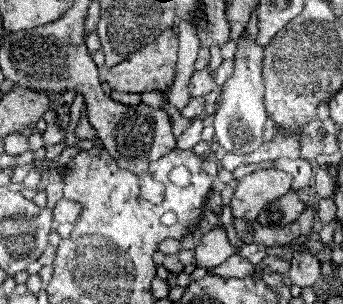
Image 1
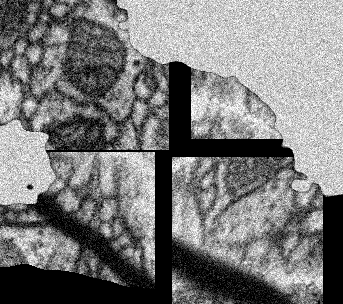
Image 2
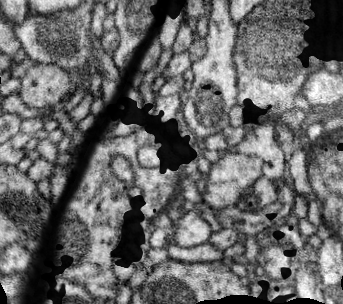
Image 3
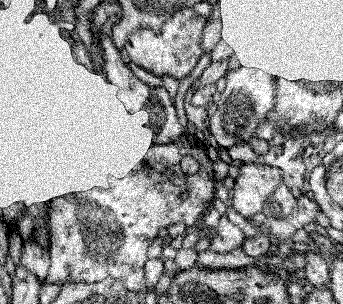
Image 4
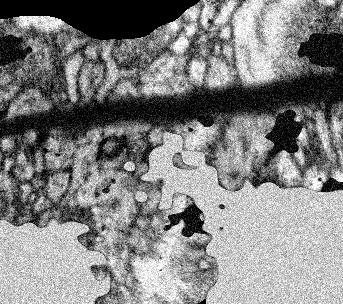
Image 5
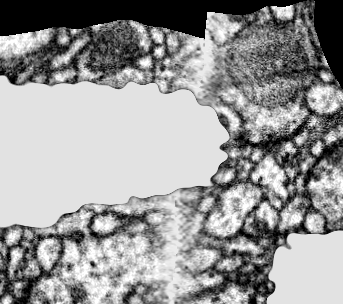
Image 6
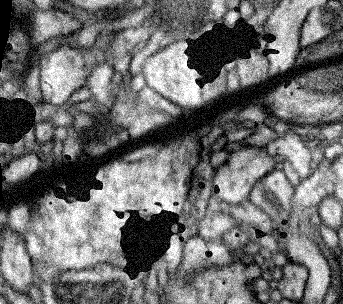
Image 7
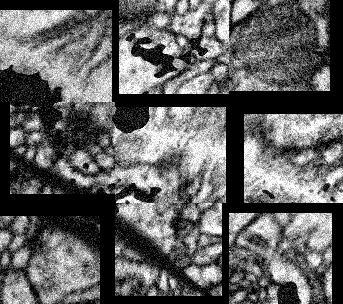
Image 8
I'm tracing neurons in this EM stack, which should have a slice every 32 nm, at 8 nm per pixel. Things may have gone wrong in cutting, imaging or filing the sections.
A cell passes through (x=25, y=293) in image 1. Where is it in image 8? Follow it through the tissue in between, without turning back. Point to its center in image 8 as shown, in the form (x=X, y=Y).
(x=17, y=296)

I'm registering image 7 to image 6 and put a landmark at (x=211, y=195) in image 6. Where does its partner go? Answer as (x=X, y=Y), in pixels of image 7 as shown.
(x=221, y=149)

